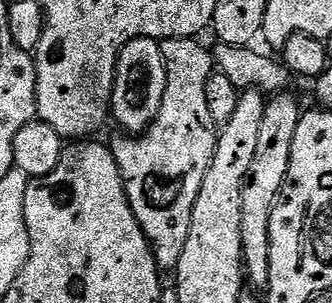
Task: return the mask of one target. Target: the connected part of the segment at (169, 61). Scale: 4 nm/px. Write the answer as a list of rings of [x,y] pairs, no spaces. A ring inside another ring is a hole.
[[[194,37],[161,40],[166,85],[160,111],[145,131],[137,135],[120,133],[108,145],[121,171],[129,207],[146,236],[154,235],[154,227],[150,227],[150,215],[154,211],[150,207],[162,203],[158,199],[162,191],[170,191],[178,203],[186,195],[190,208],[195,208],[200,186],[215,156],[219,128],[208,110],[206,91],[208,77],[214,74],[216,64],[211,48],[198,42],[202,41]]]

